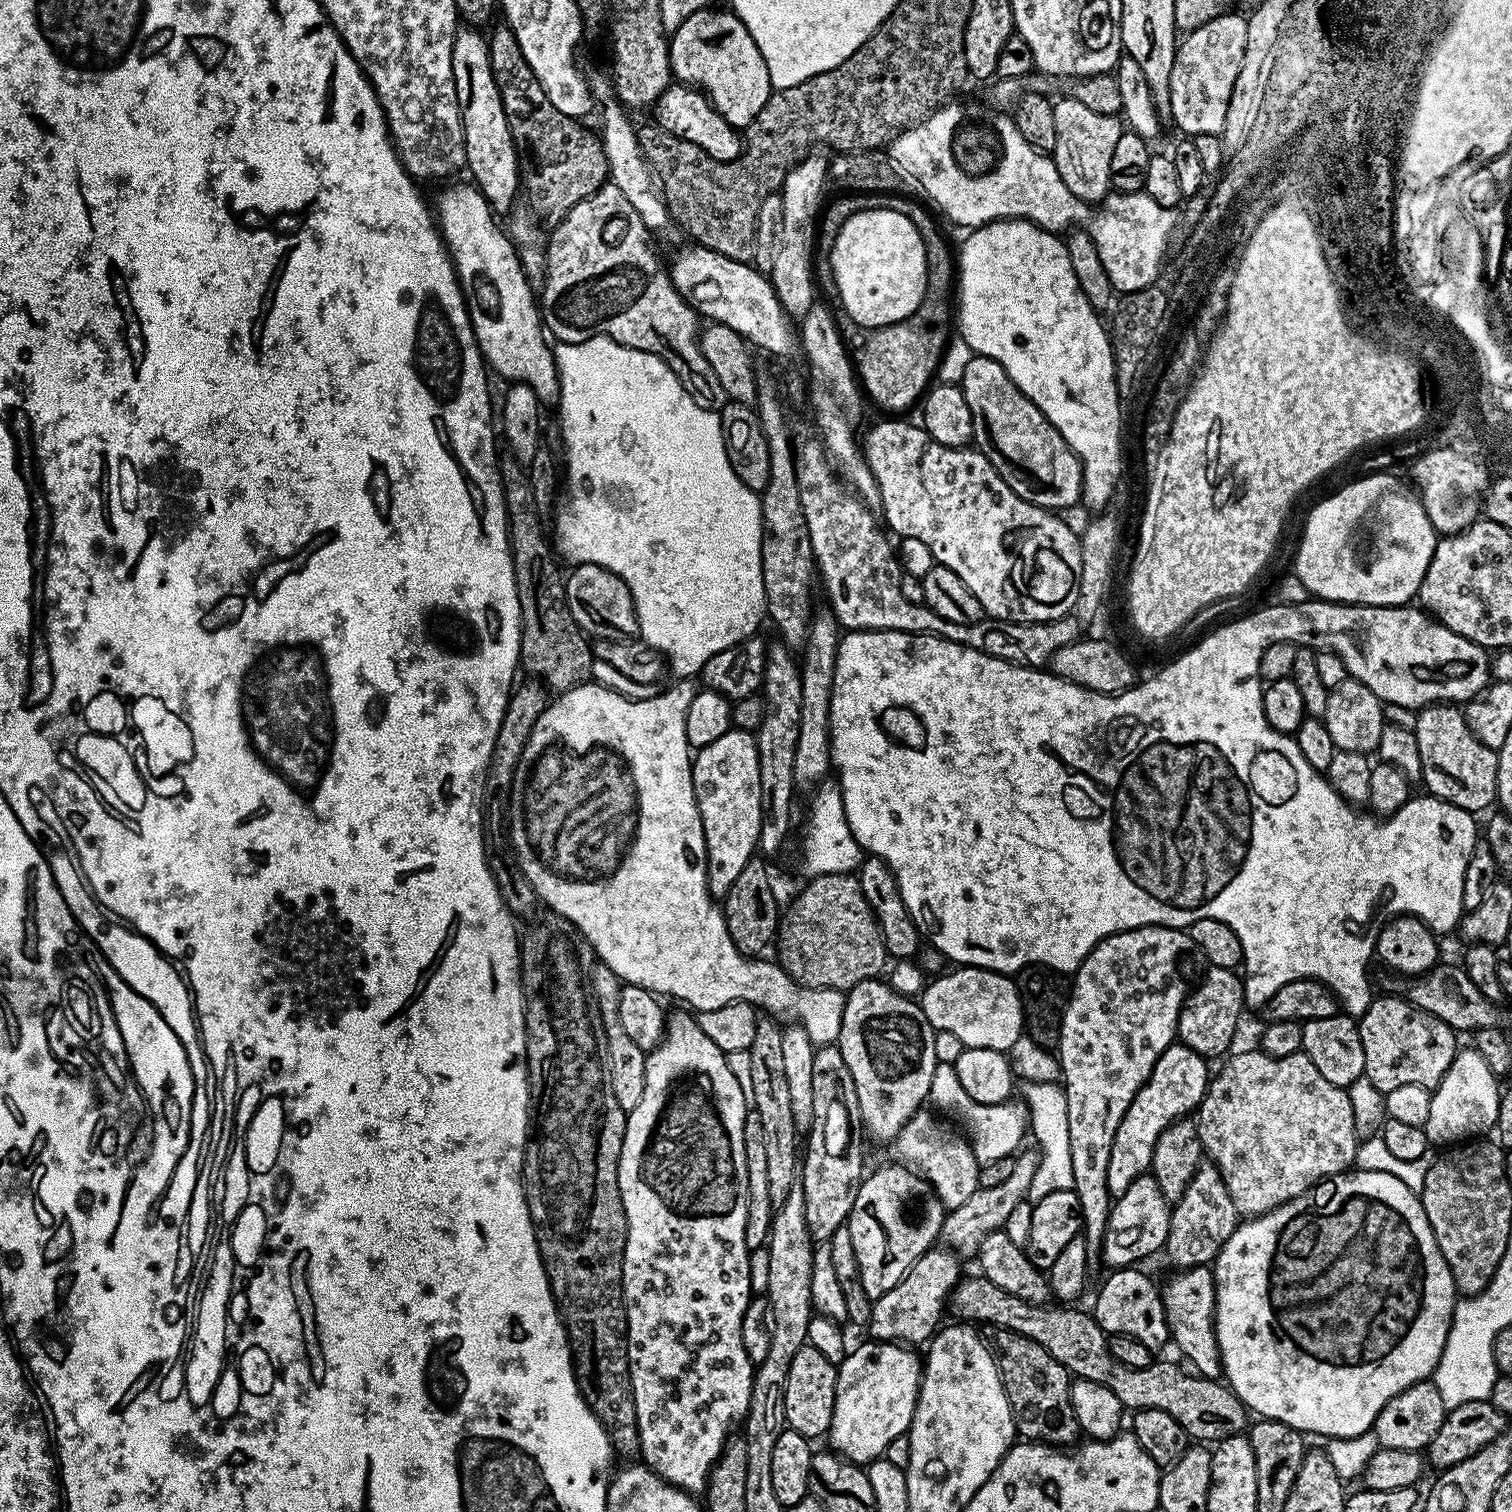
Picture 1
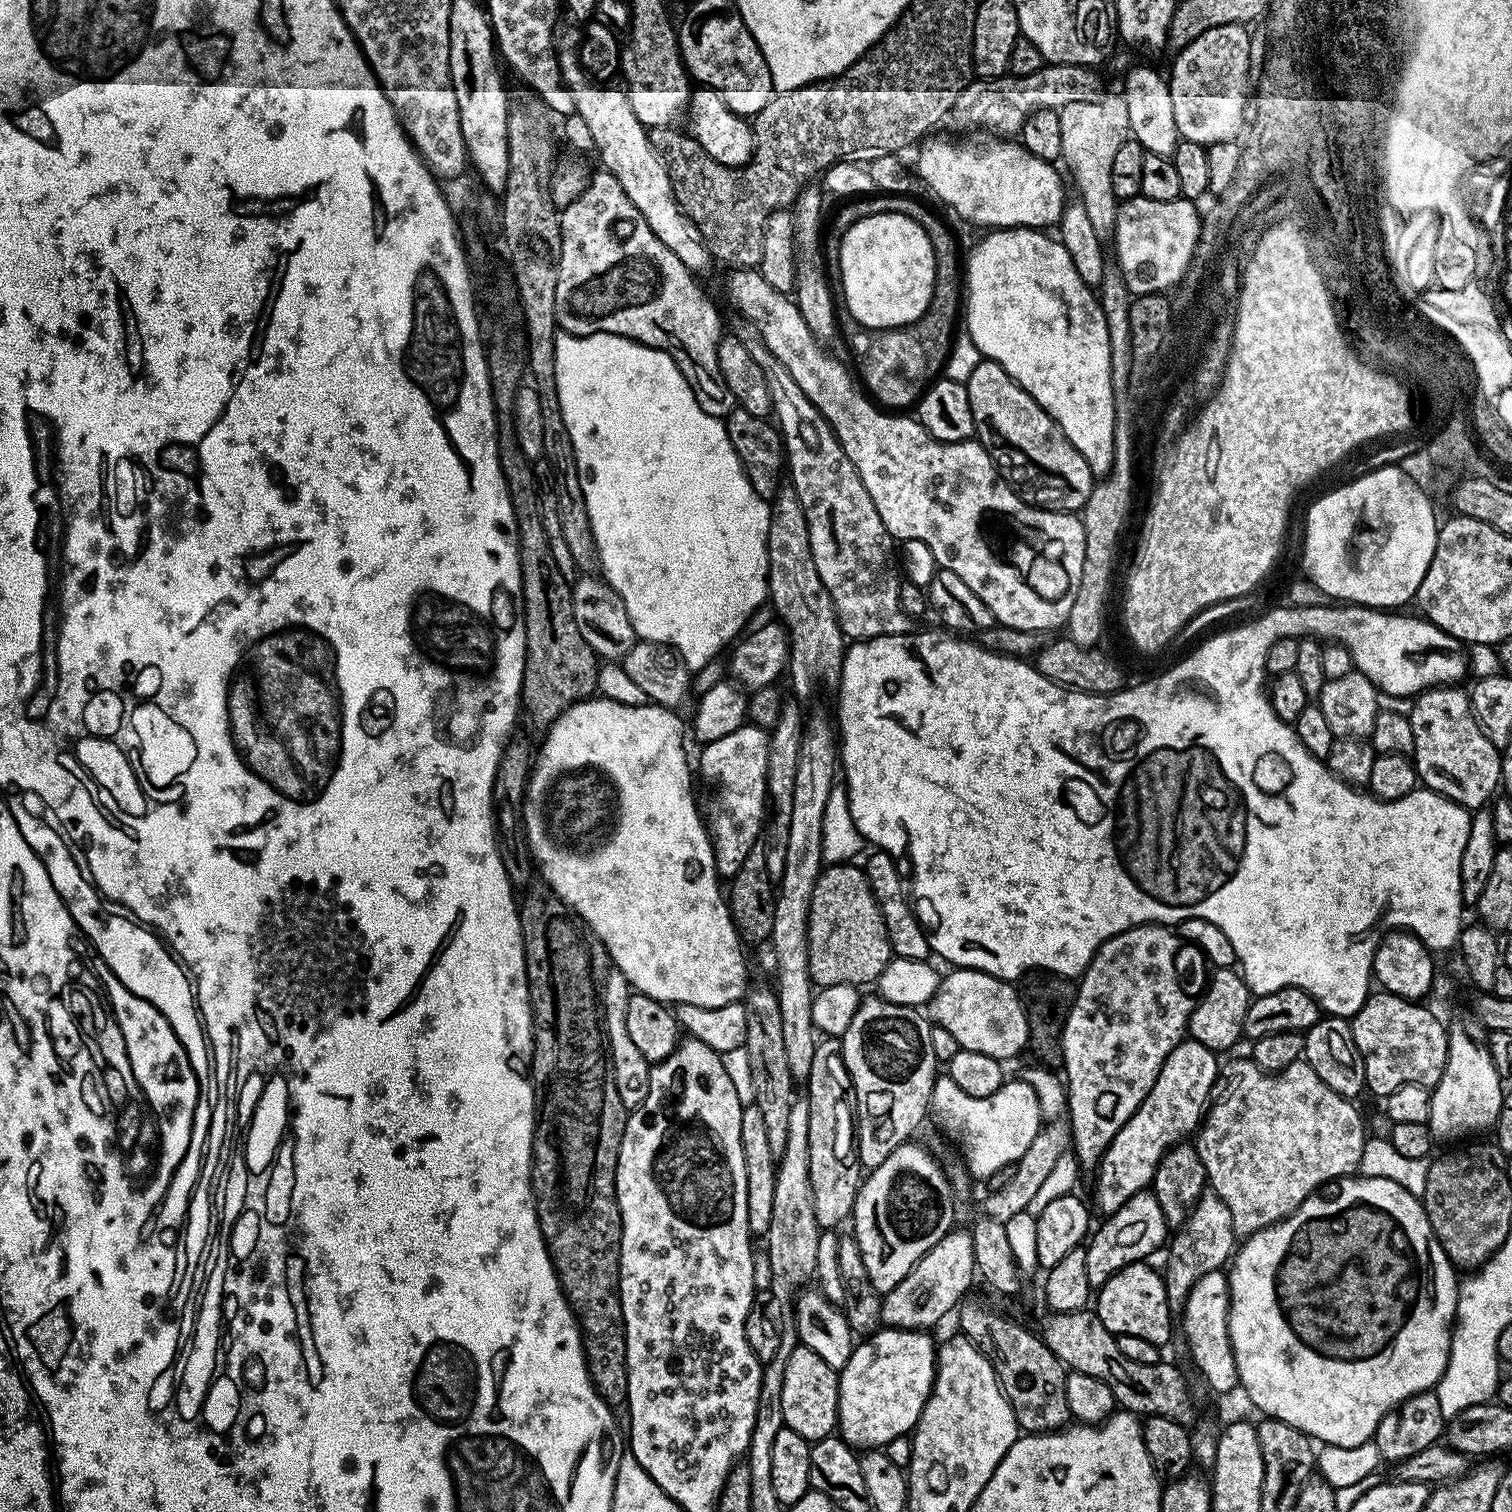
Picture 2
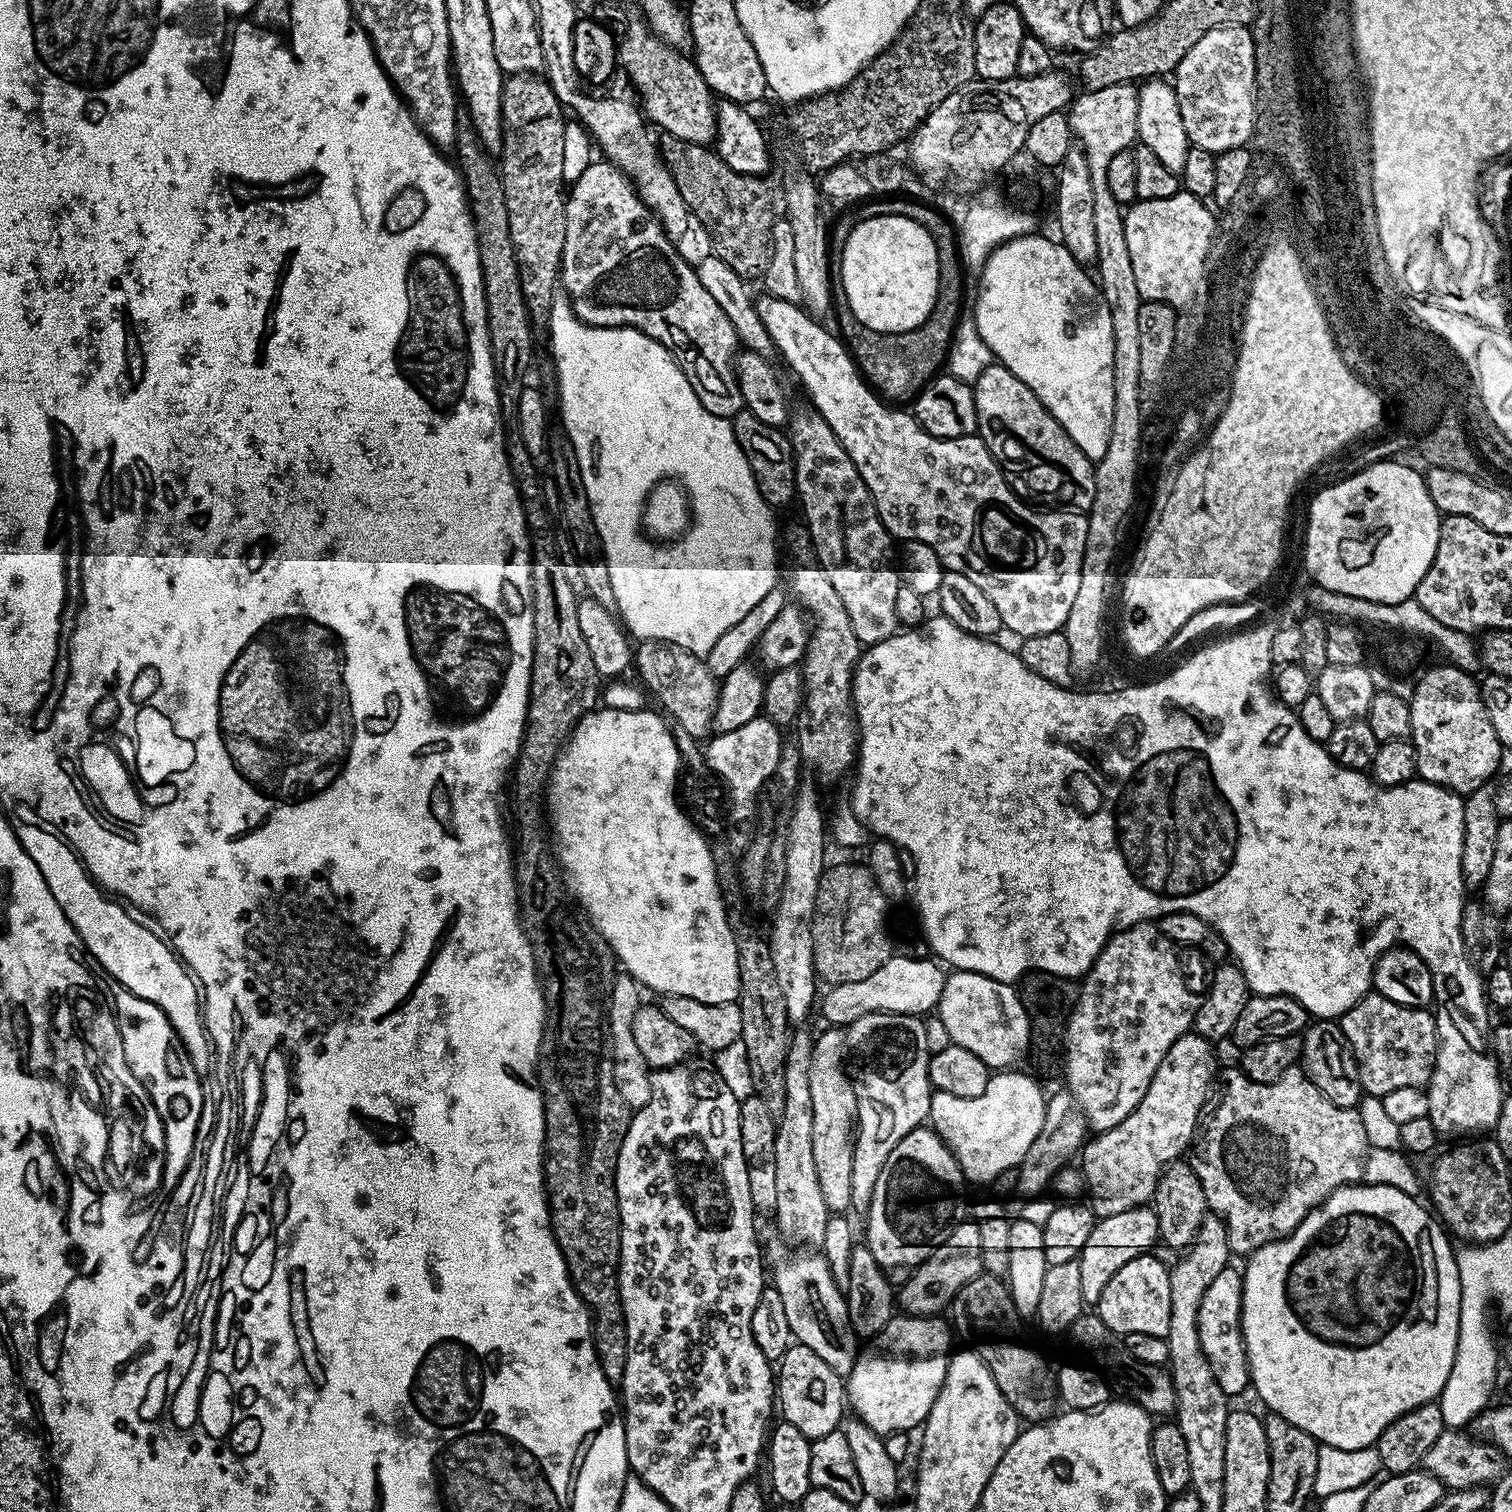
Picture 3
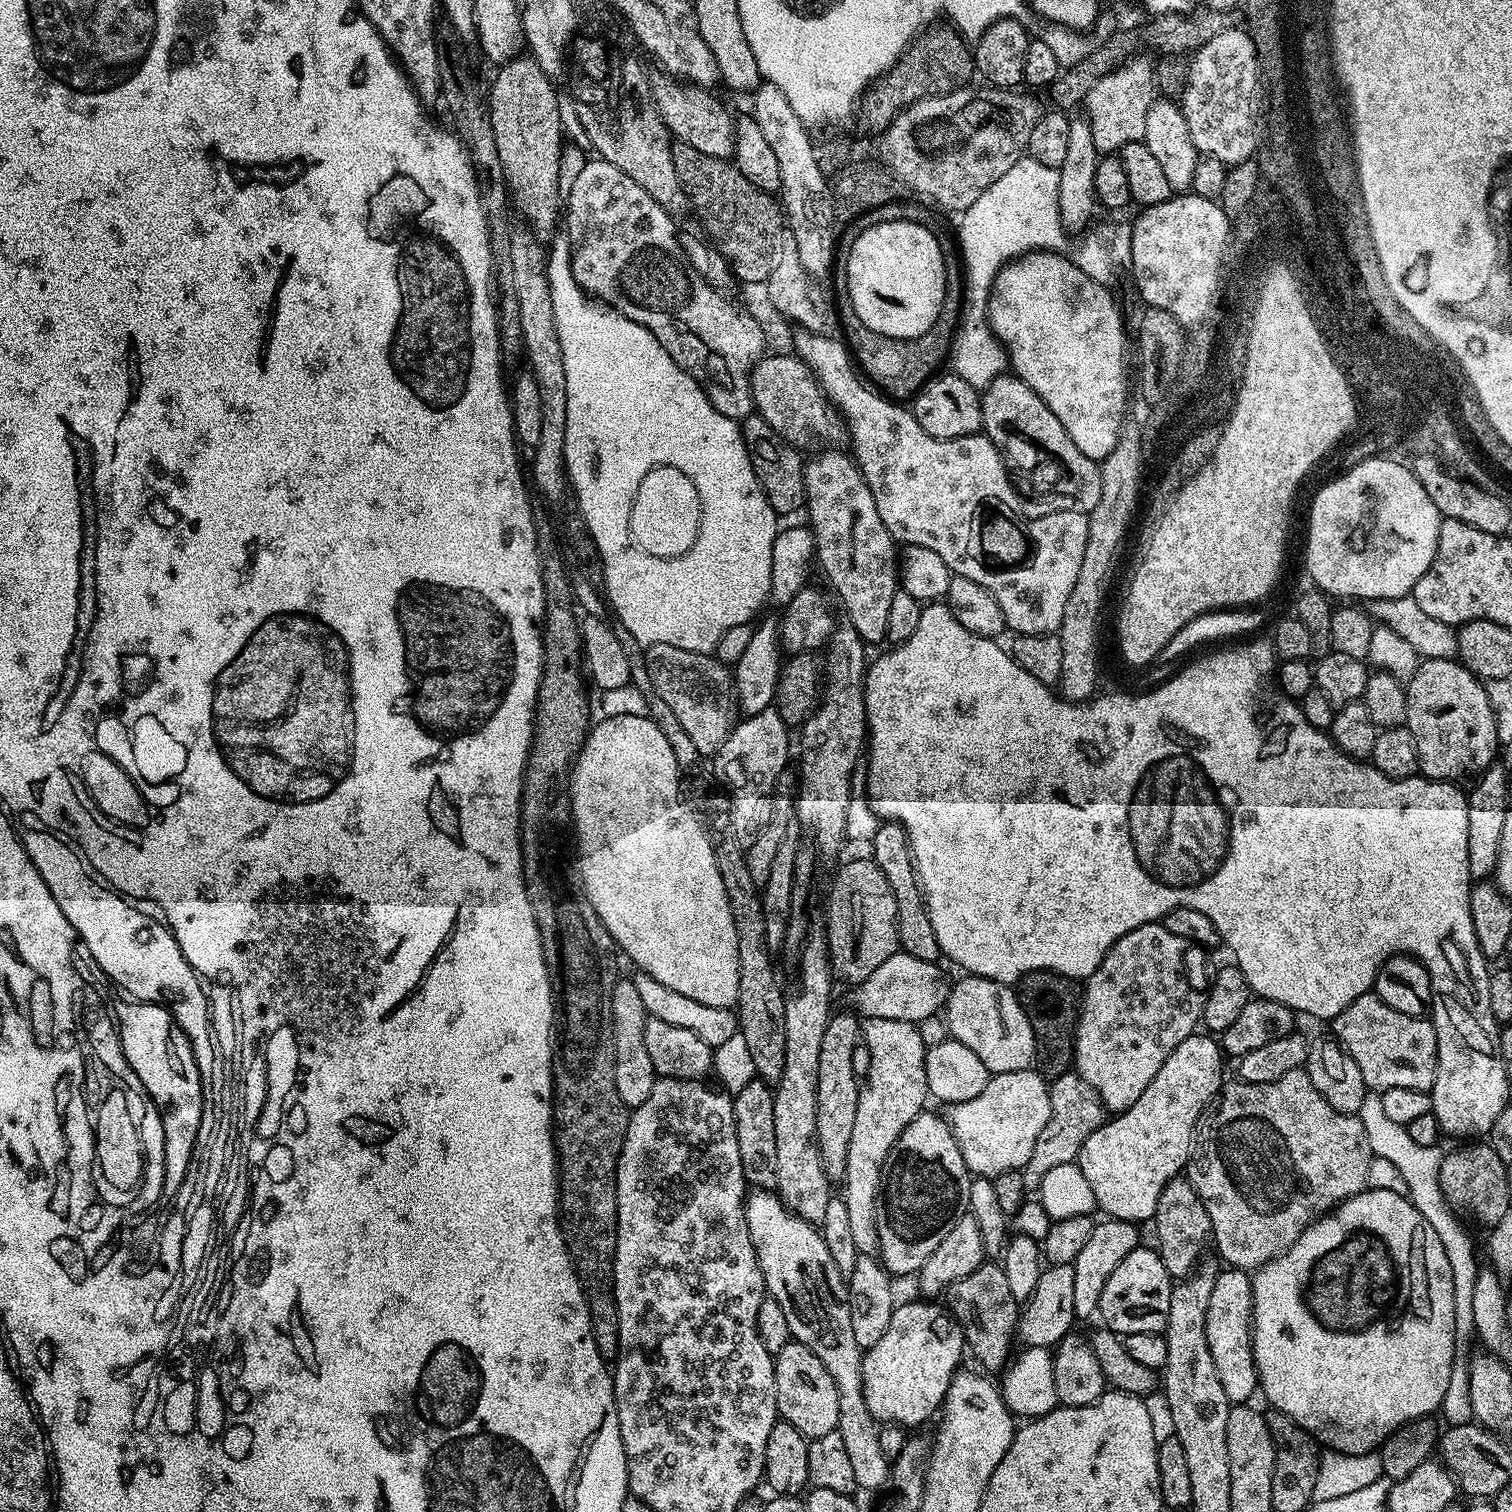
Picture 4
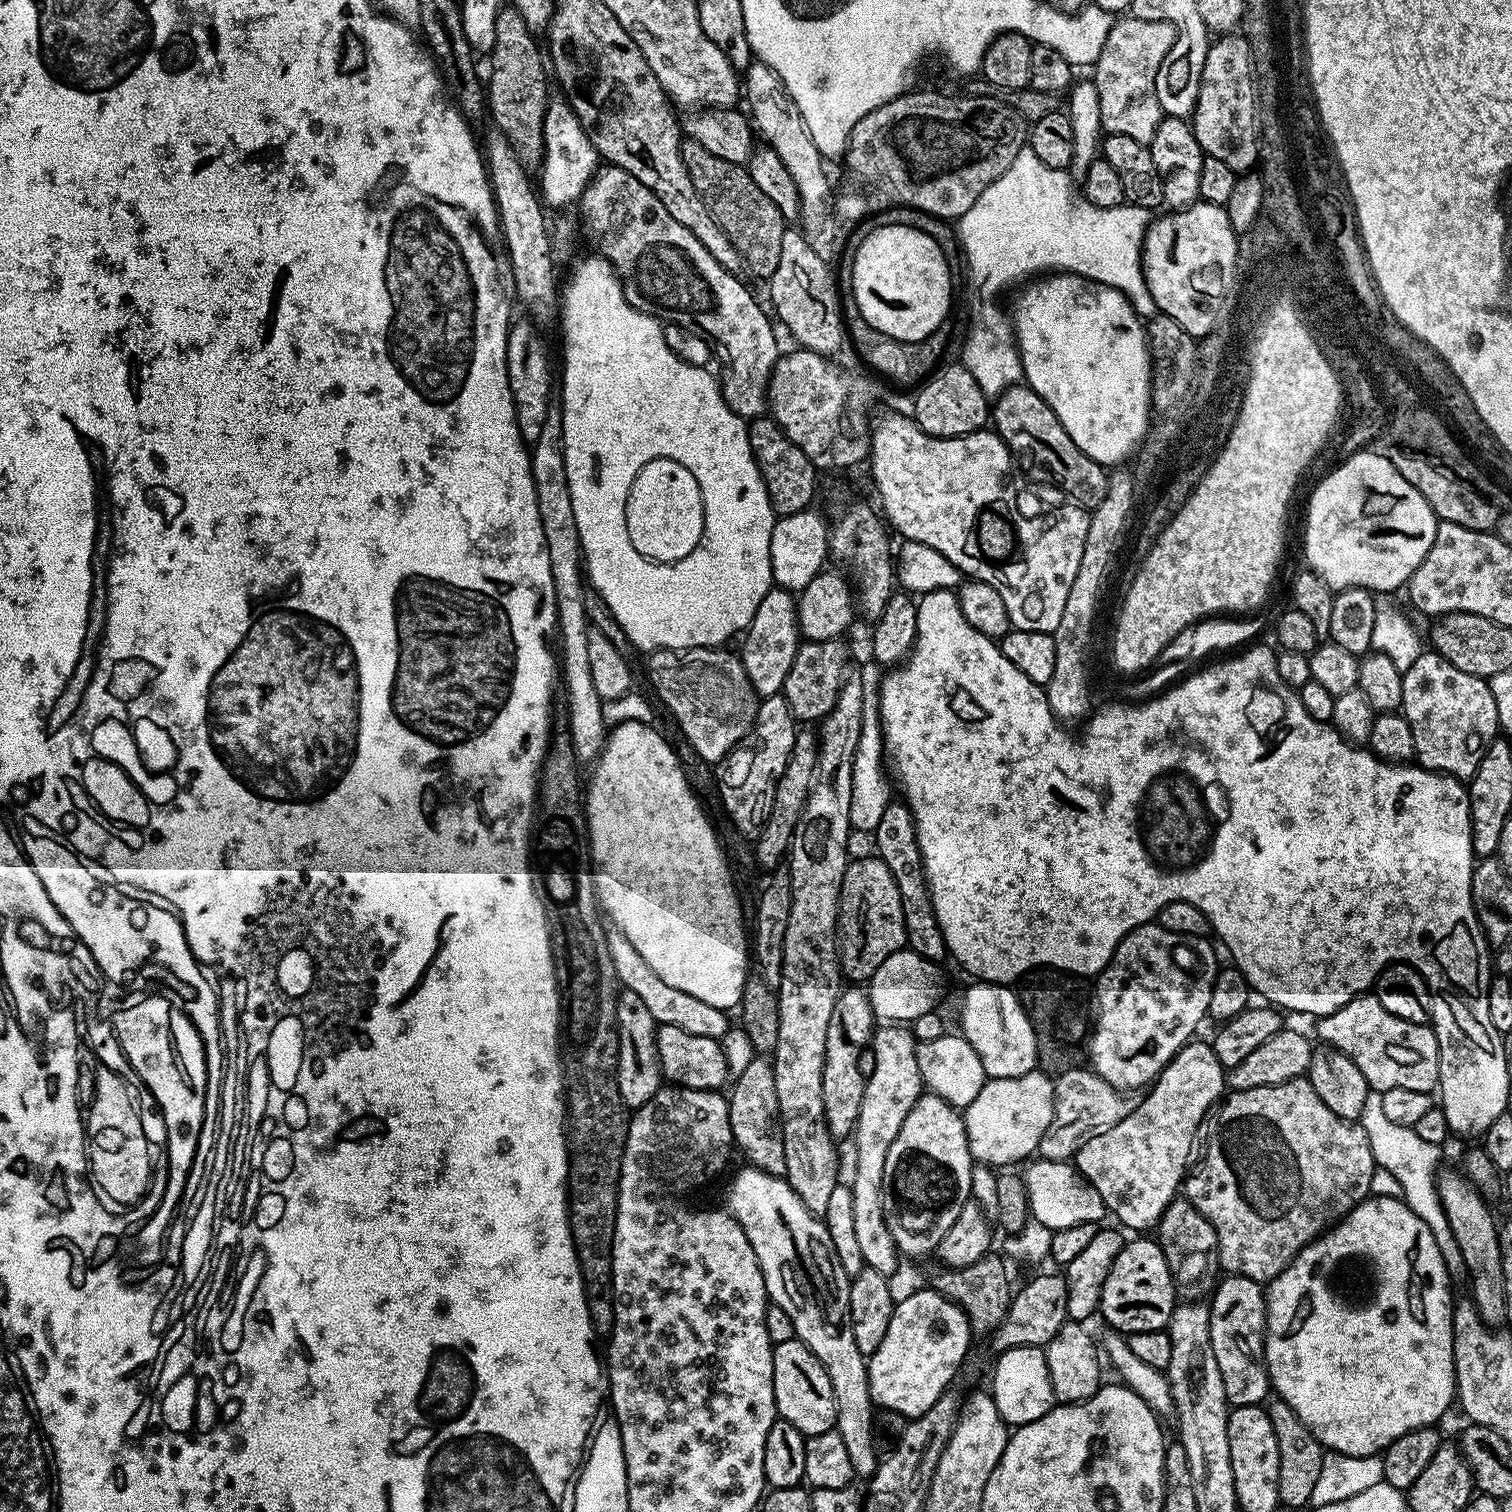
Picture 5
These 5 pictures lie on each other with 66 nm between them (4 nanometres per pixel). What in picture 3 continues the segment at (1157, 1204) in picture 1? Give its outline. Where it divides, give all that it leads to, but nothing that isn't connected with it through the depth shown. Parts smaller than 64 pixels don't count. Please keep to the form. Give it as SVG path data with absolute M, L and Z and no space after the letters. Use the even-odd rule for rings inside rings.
M1151 1206L1122 1210L1122 1214L1097 1219L1093 1223L1090 1238L1086 1238L1086 1246L1080 1251L1078 1257L1082 1298L1085 1305L1099 1305L1100 1295L1106 1282L1110 1282L1110 1278L1114 1278L1114 1274L1118 1274L1118 1270L1126 1266L1126 1262L1145 1255L1151 1249L1148 1247L1152 1243L1155 1245L1157 1240L1158 1218L1156 1211Z

